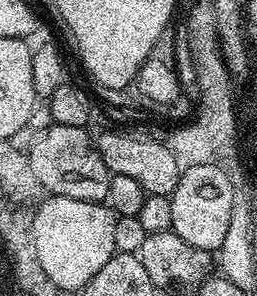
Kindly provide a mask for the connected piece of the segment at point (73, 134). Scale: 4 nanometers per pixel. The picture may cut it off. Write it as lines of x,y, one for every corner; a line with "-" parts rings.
49,124
35,139
28,156
31,161
32,170
40,181
42,188
47,194
73,197
74,200
90,201
91,203
105,202
109,195
109,181
111,171
97,149
93,136
88,135
85,128
78,126

